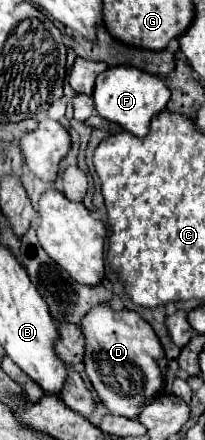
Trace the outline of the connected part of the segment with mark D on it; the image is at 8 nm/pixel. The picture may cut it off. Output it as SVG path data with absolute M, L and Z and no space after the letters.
M110 305L94 307L80 327L86 335L86 373L100 401L110 413L136 419L140 407L162 389L162 365L166 365L166 355L160 339L136 311L116 313Z

